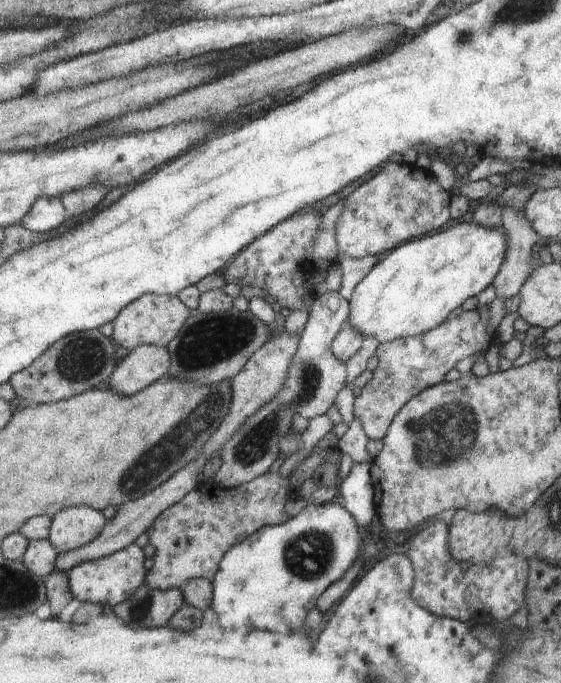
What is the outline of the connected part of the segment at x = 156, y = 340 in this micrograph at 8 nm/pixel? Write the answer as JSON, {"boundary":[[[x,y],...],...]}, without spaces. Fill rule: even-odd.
{"boundary":[[[143,294],[122,310],[114,322],[112,338],[118,346],[124,346],[128,350],[138,349],[143,344],[166,347],[186,324],[188,309],[177,295]]]}

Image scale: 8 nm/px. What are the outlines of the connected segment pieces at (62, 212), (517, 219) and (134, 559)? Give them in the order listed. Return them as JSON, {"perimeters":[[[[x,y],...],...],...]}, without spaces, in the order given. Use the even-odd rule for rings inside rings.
{"perimeters":[[[[48,196],[36,202],[31,213],[24,218],[21,225],[33,232],[50,234],[58,230],[69,216],[62,197]]],[[[503,206],[502,220],[501,229],[506,234],[506,256],[492,285],[498,298],[508,300],[519,293],[520,287],[531,275],[531,263],[534,263],[532,246],[541,240],[526,220],[523,210]]],[[[130,544],[116,554],[80,564],[69,573],[71,589],[80,601],[115,607],[127,601],[144,584],[144,554],[137,544]]]]}

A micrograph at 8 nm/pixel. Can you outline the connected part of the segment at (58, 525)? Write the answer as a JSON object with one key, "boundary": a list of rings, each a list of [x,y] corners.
{"boundary":[[[75,506],[60,512],[52,523],[51,541],[61,553],[67,553],[102,536],[108,519],[101,510],[89,506]]]}

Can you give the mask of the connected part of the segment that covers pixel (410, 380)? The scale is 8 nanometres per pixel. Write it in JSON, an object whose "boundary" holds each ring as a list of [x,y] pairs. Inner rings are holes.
{"boundary":[[[489,306],[468,311],[460,307],[434,330],[415,337],[398,338],[394,342],[378,343],[375,354],[378,366],[372,380],[355,396],[353,407],[353,416],[362,422],[366,436],[370,440],[382,440],[391,422],[412,397],[442,382],[444,374],[452,370],[458,360],[470,358],[496,344],[496,334],[487,332],[489,320]]]}

